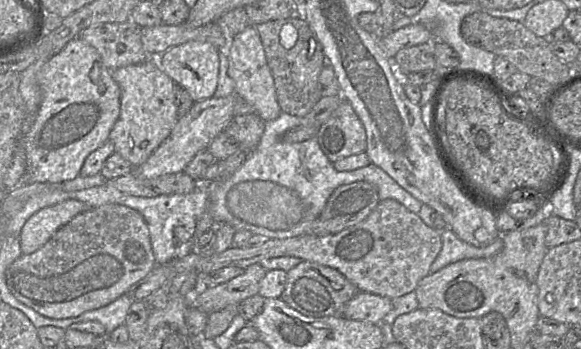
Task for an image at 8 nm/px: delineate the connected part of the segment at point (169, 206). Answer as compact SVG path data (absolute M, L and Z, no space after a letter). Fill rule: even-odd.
M285 112L274 120L265 121L265 129L256 149L242 166L223 182L201 183L188 194L133 196L119 191L110 183L76 191L64 191L60 184L45 184L45 189L30 197L24 204L22 220L28 220L39 210L69 199L86 203L91 208L105 204L119 204L132 208L144 217L150 232L152 250L157 265L179 259L195 247L194 234L199 217L209 211L215 224L229 224L236 231L248 230L269 239L285 239L309 232L312 223L323 211L332 192L341 185L356 181L374 184L379 199L394 199L413 213L421 213L422 202L394 181L385 171L369 163L352 171L337 171L322 151L316 138L287 143L282 136L301 125L301 118Z

